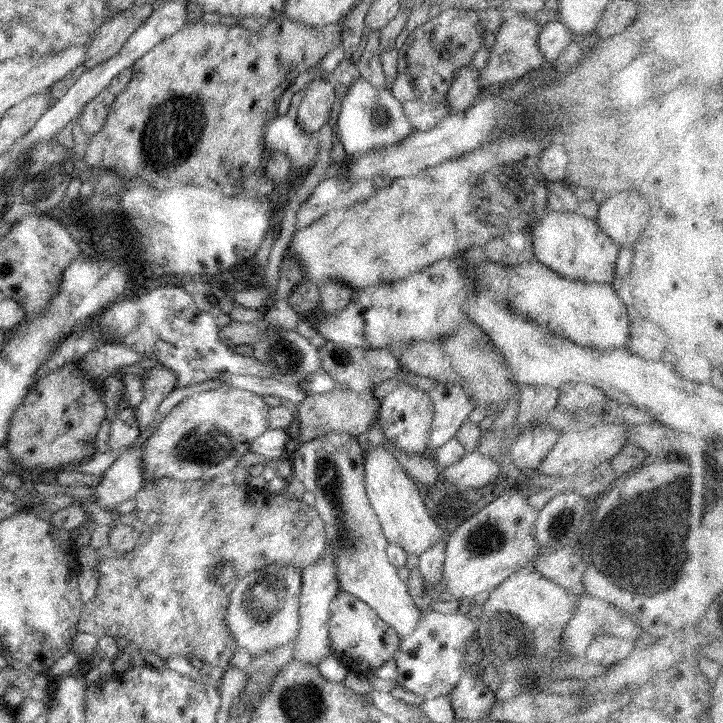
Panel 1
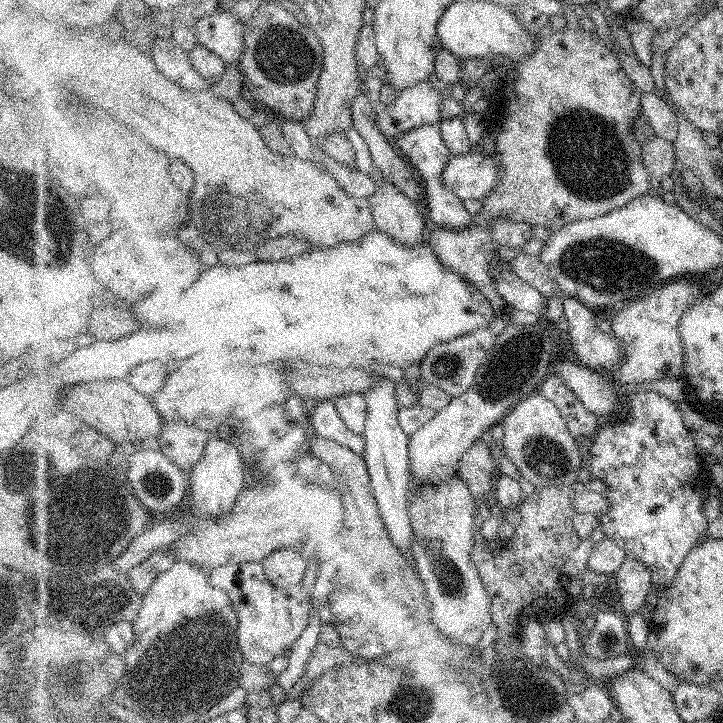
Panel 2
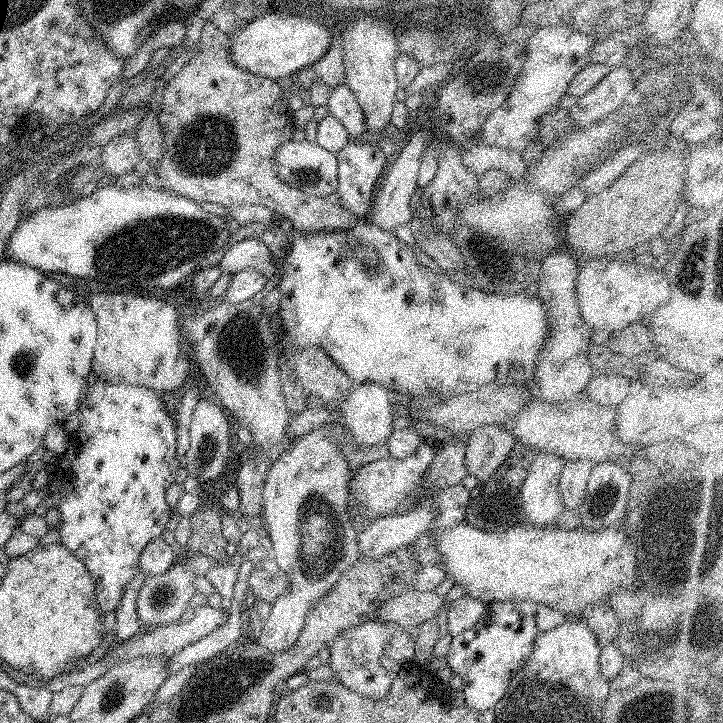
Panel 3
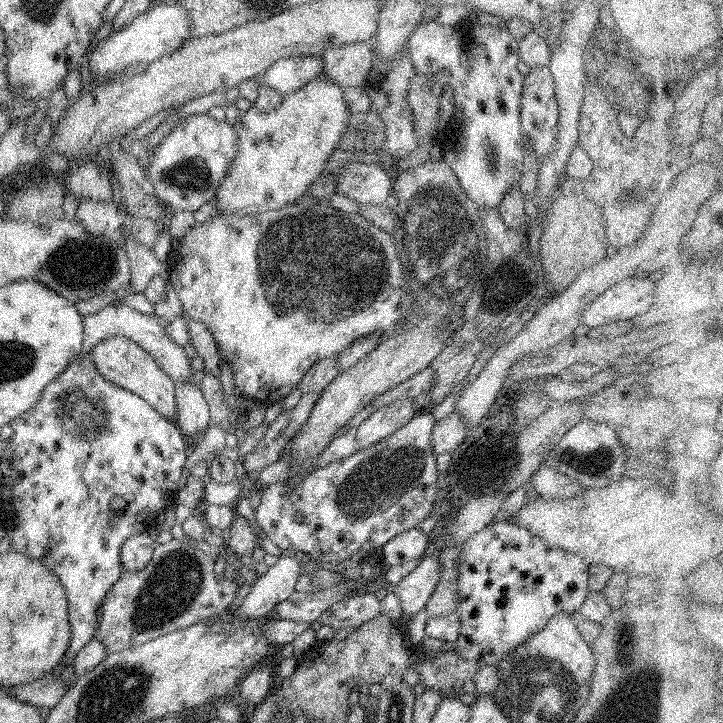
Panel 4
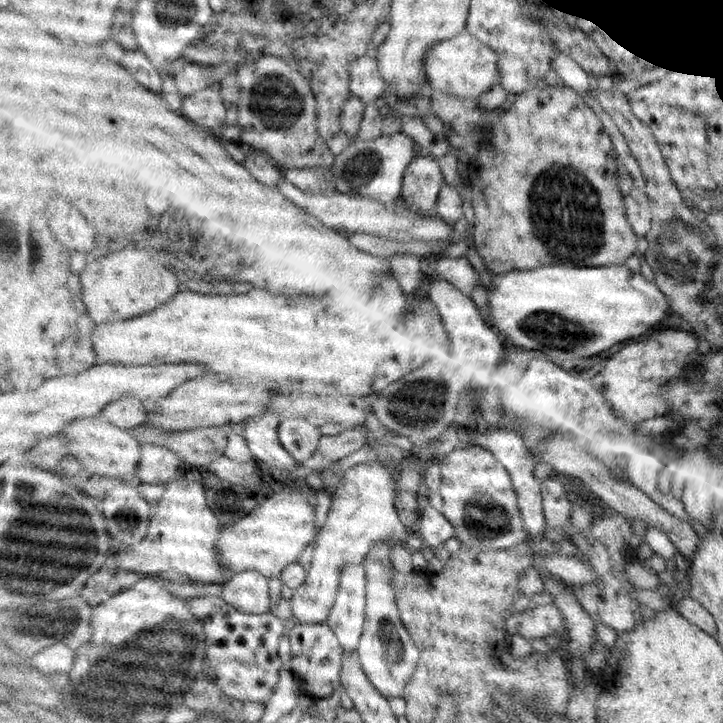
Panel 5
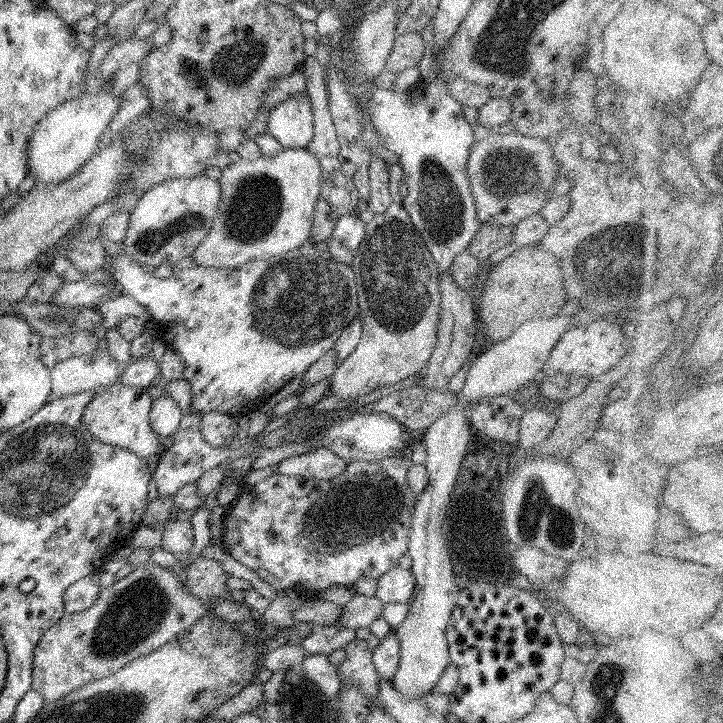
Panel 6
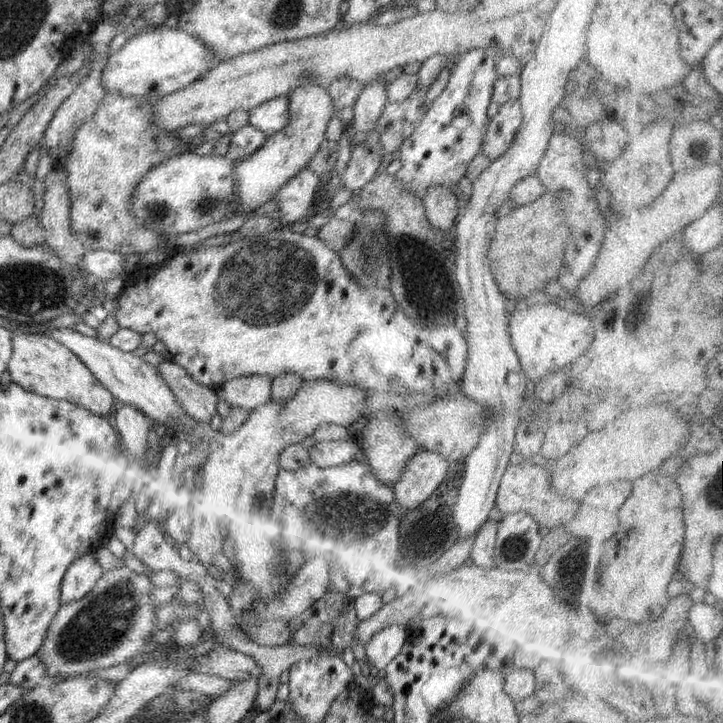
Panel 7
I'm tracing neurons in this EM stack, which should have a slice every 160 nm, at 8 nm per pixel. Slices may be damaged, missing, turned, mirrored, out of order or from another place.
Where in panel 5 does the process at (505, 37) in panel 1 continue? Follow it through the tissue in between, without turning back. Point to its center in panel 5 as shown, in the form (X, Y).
(206, 109)

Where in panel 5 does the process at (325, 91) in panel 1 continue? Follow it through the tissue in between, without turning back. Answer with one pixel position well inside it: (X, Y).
(421, 186)

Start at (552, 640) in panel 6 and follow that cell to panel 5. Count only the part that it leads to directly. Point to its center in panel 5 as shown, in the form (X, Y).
(242, 648)

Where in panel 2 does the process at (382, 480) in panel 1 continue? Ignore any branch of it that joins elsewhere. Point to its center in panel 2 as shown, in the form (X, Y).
(290, 513)

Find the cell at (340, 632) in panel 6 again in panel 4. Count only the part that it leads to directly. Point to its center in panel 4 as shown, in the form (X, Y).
(354, 611)

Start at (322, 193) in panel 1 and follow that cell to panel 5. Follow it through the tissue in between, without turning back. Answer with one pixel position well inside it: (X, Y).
(459, 272)

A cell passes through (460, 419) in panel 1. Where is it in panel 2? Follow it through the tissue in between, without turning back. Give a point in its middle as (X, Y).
(323, 420)

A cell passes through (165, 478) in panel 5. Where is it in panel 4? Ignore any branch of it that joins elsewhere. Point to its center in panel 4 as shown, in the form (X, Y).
(550, 485)

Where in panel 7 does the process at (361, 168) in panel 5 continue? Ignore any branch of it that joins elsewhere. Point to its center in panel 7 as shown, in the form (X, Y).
(271, 116)

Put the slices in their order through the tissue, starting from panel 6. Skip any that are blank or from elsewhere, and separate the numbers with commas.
6, 4, 7, 3, 2, 5, 1

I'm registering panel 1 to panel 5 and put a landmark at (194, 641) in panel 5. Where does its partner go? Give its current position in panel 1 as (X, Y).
(489, 641)

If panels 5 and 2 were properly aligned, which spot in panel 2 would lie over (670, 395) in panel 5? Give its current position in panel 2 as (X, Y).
(712, 334)

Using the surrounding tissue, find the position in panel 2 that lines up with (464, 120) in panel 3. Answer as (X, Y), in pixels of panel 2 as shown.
(304, 100)

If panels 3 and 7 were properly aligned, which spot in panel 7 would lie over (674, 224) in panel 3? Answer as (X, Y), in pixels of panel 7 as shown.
(583, 251)

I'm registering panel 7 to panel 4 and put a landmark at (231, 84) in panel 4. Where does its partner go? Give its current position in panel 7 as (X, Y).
(217, 121)

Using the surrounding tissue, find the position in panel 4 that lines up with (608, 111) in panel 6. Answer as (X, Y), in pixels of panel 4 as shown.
(627, 70)

